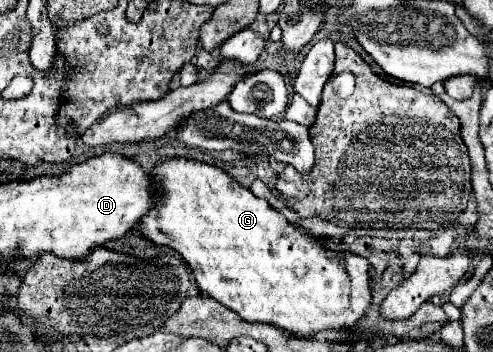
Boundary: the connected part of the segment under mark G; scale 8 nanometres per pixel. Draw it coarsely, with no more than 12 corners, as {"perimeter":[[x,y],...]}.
{"perimeter":[[166,158],[138,224],[202,294],[296,336],[354,326],[370,266],[228,172]]}

